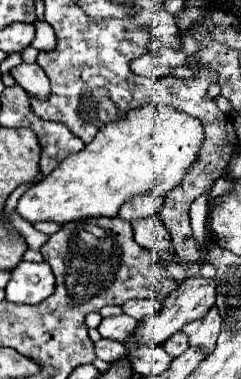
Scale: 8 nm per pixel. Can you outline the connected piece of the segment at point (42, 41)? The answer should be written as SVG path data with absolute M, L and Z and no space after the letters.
M35 20L35 28L37 28L37 34L35 34L35 40L31 42L31 46L35 46L37 50L55 48L57 36L55 36L53 26L49 22L45 22L45 20Z

